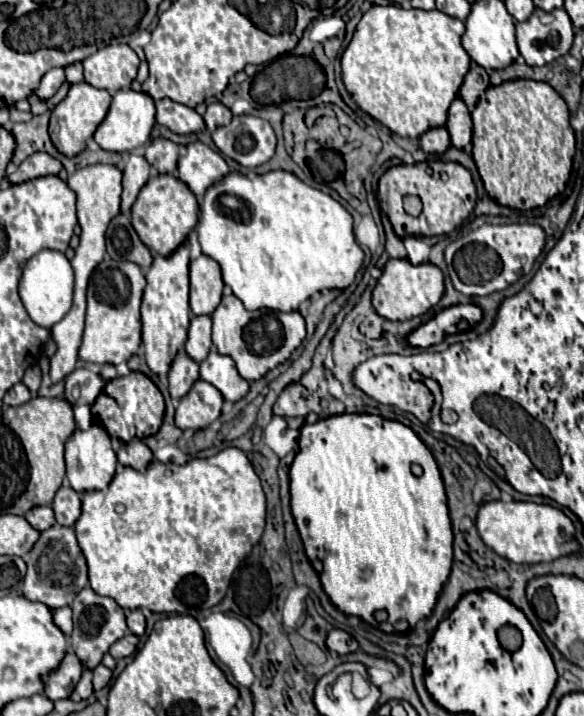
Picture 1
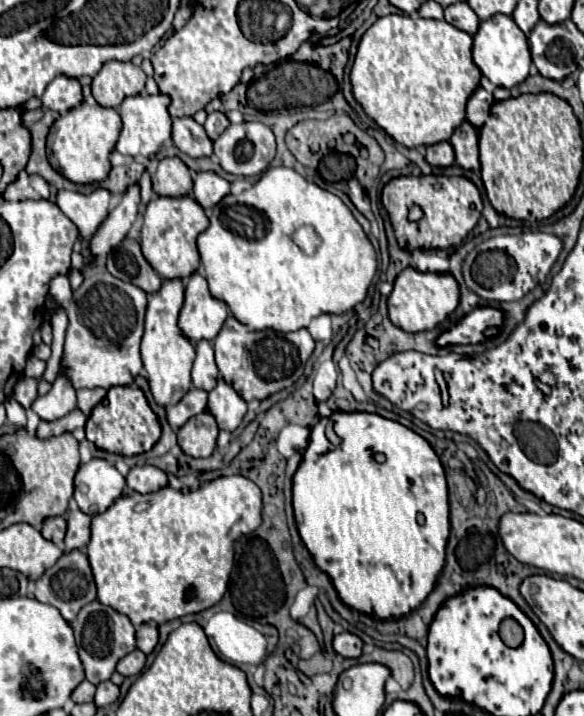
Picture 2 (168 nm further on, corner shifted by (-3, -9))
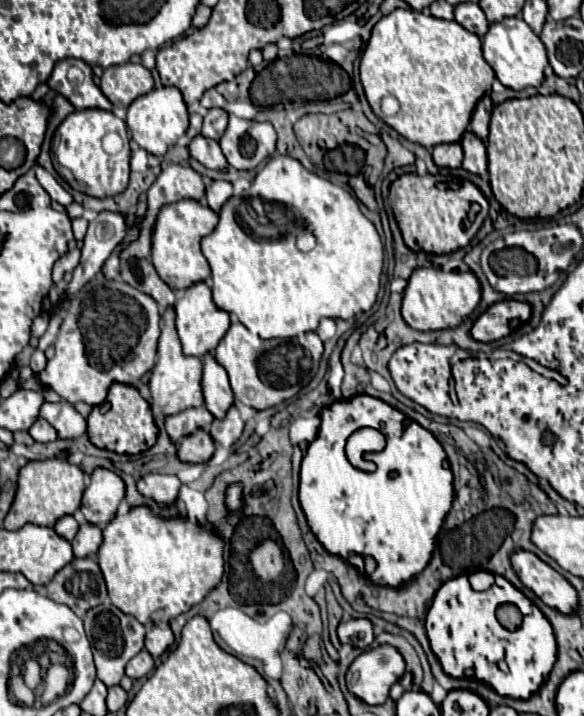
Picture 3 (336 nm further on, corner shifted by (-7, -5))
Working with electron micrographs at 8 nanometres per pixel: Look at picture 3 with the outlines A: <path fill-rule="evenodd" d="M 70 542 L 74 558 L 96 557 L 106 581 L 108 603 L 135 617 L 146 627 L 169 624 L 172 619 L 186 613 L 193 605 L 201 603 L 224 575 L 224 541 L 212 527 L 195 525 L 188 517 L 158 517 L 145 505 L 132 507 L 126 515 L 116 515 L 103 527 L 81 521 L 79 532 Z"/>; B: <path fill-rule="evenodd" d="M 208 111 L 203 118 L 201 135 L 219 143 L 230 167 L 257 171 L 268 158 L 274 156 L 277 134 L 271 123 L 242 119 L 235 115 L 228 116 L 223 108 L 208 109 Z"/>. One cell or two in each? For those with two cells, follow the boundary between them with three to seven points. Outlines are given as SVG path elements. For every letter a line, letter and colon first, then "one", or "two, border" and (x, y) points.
A: two, border (102, 527), (102, 540), (98, 546), (96, 556)
B: two, border (228, 116), (226, 128), (217, 141)

